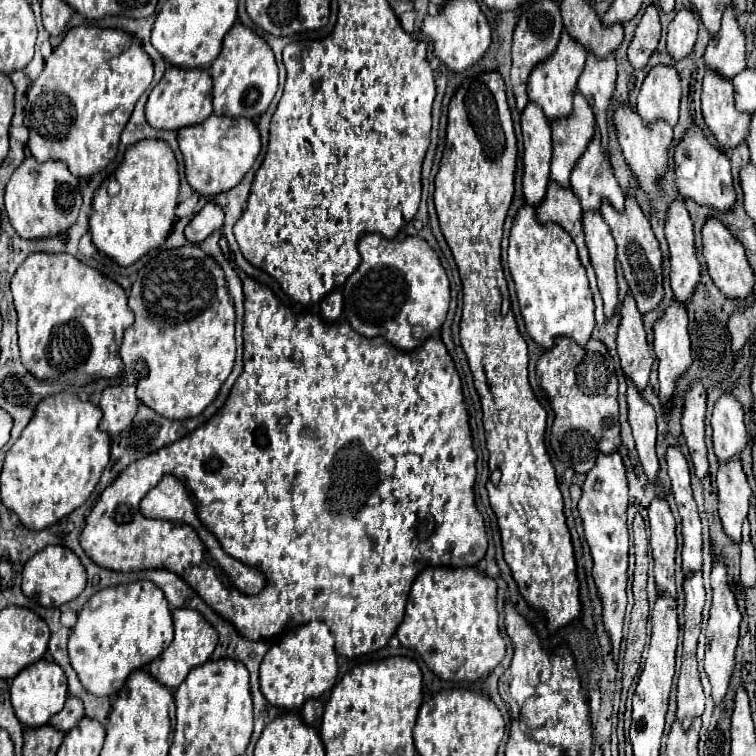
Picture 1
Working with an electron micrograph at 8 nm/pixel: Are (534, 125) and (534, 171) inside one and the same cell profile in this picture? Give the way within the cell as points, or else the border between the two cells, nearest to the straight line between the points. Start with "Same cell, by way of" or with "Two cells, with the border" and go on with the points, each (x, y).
Same cell, by way of (537, 146)

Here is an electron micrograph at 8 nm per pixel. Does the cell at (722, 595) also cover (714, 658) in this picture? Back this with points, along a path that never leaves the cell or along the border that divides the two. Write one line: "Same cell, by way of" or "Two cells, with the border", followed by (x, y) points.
Same cell, by way of (724, 627)

